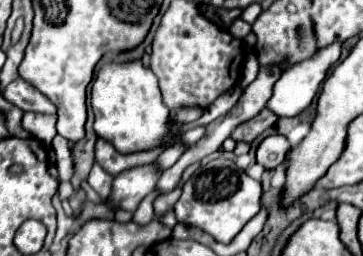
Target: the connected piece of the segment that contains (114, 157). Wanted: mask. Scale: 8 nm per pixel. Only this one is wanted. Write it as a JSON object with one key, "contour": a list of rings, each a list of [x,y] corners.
{"contour":[[[106,140],[96,142],[96,162],[110,174],[110,176],[118,176],[124,170],[136,168],[136,166],[144,166],[150,164],[152,160],[158,158],[162,150],[150,150],[150,152],[136,152],[136,154],[118,154],[114,150],[114,146]]]}

